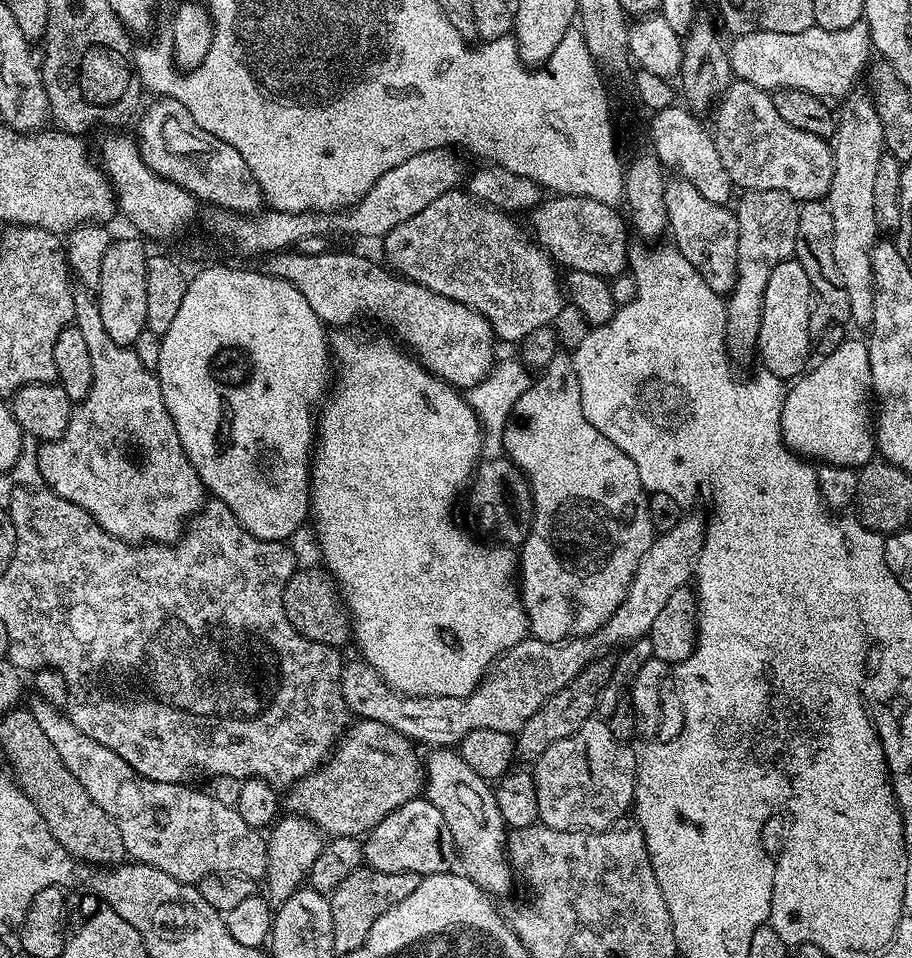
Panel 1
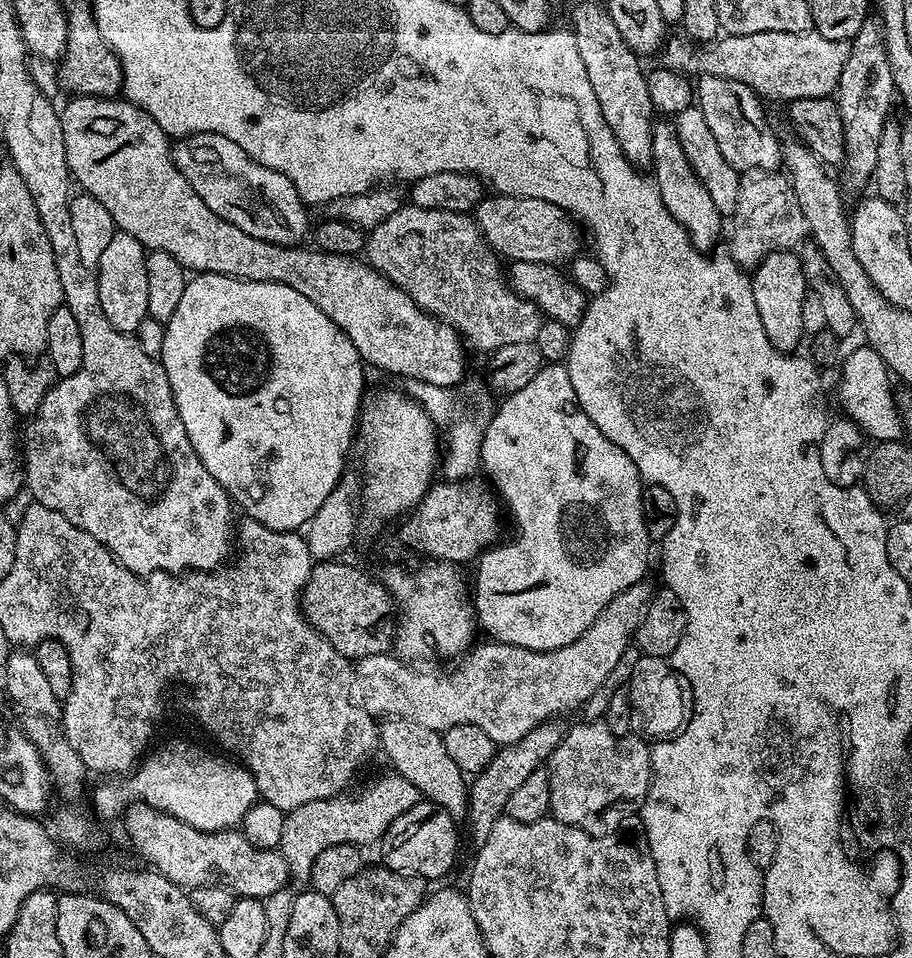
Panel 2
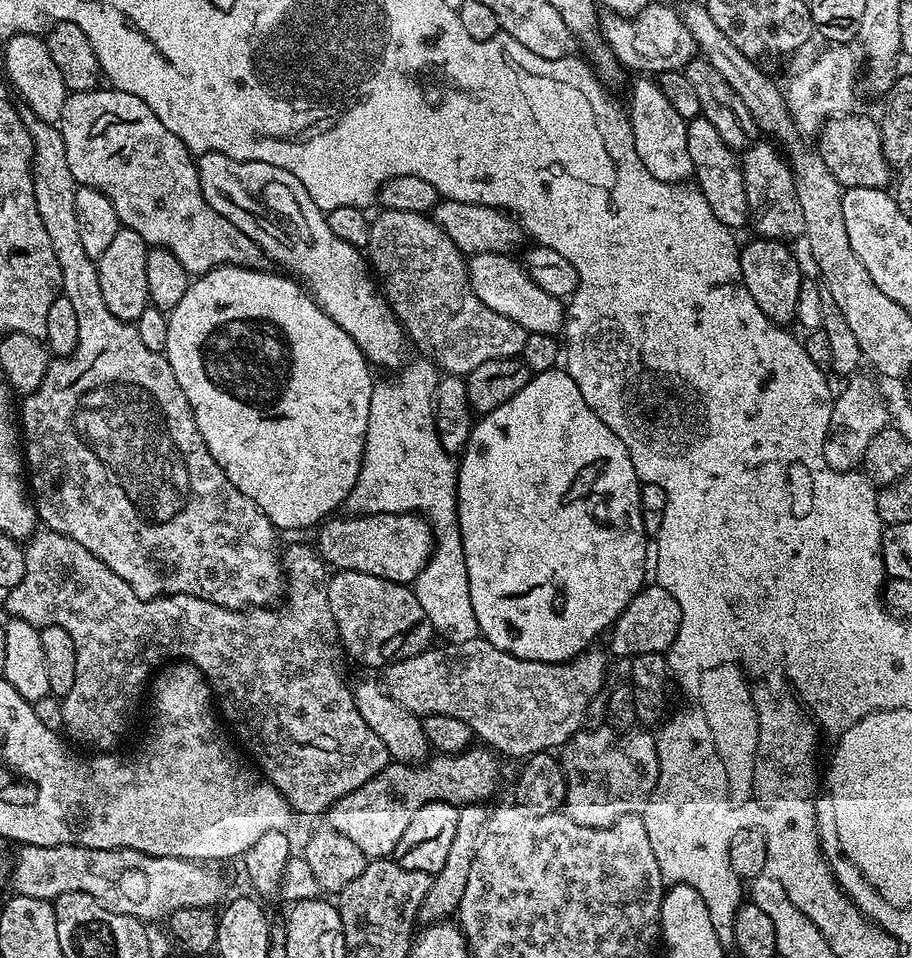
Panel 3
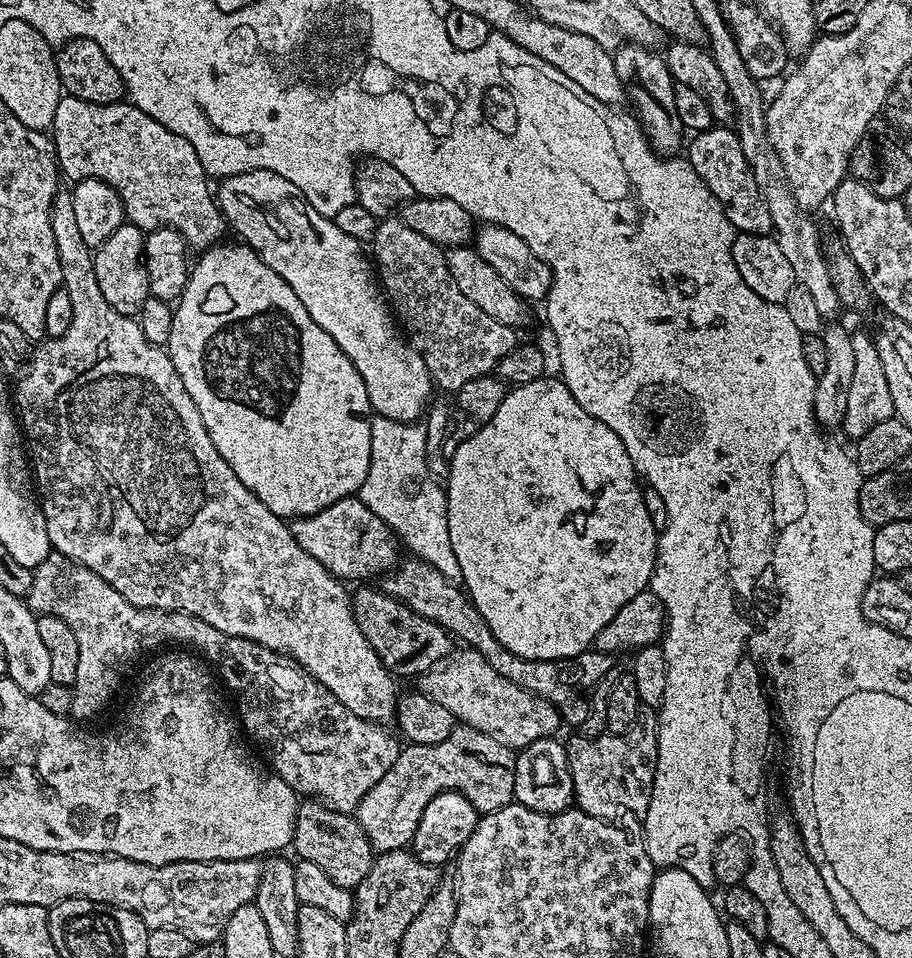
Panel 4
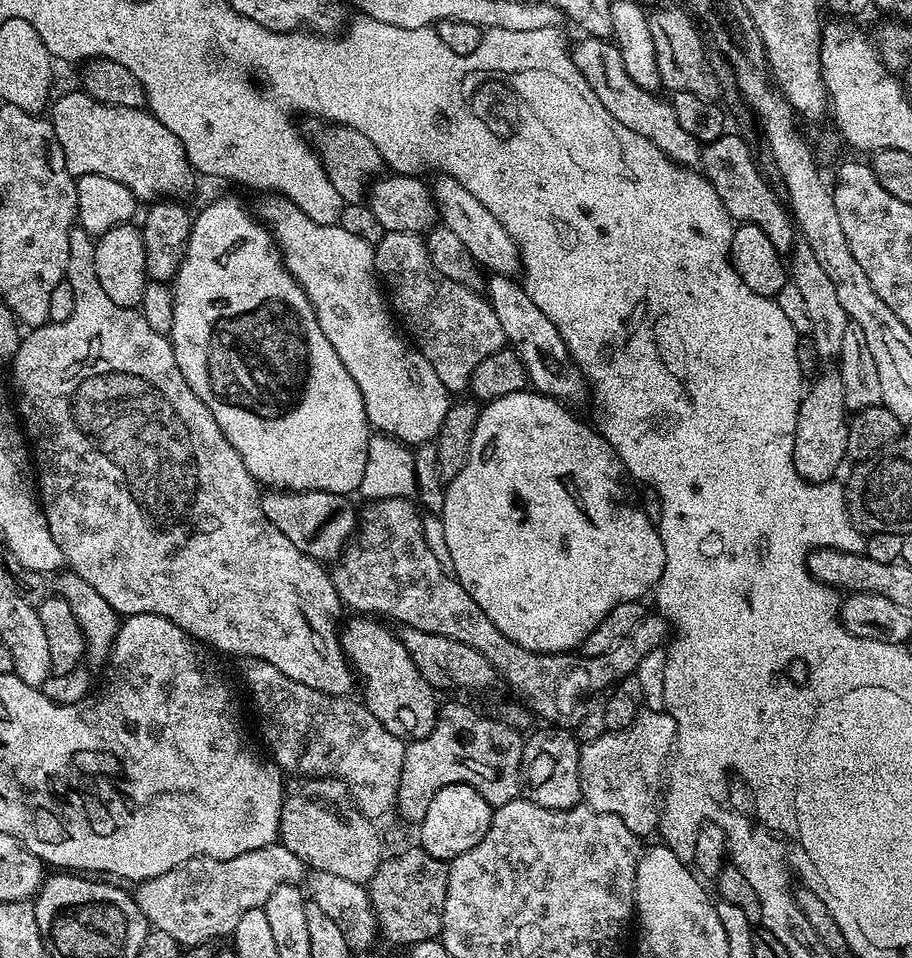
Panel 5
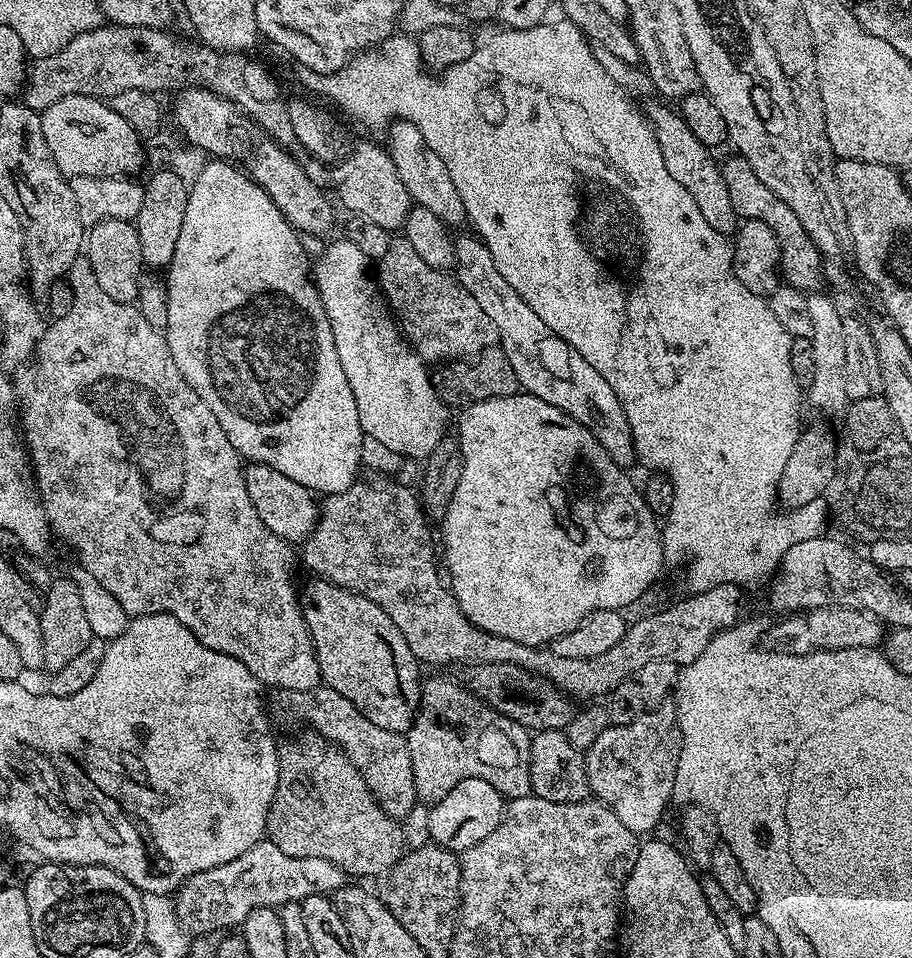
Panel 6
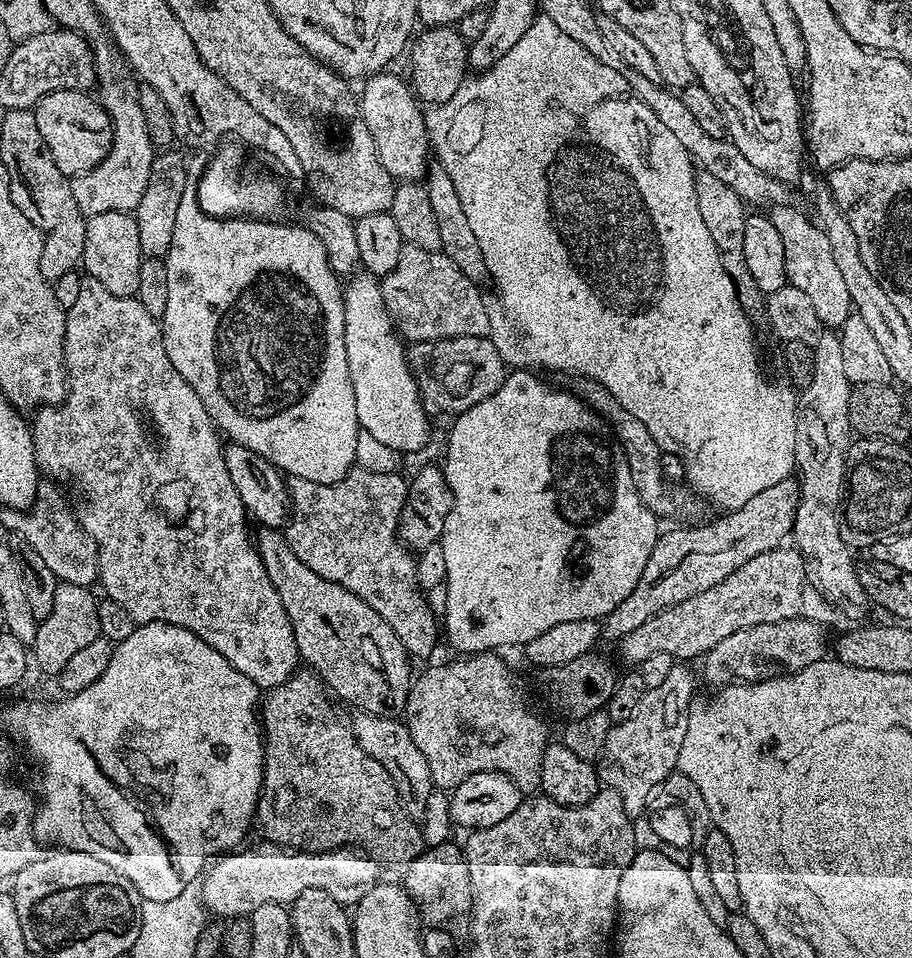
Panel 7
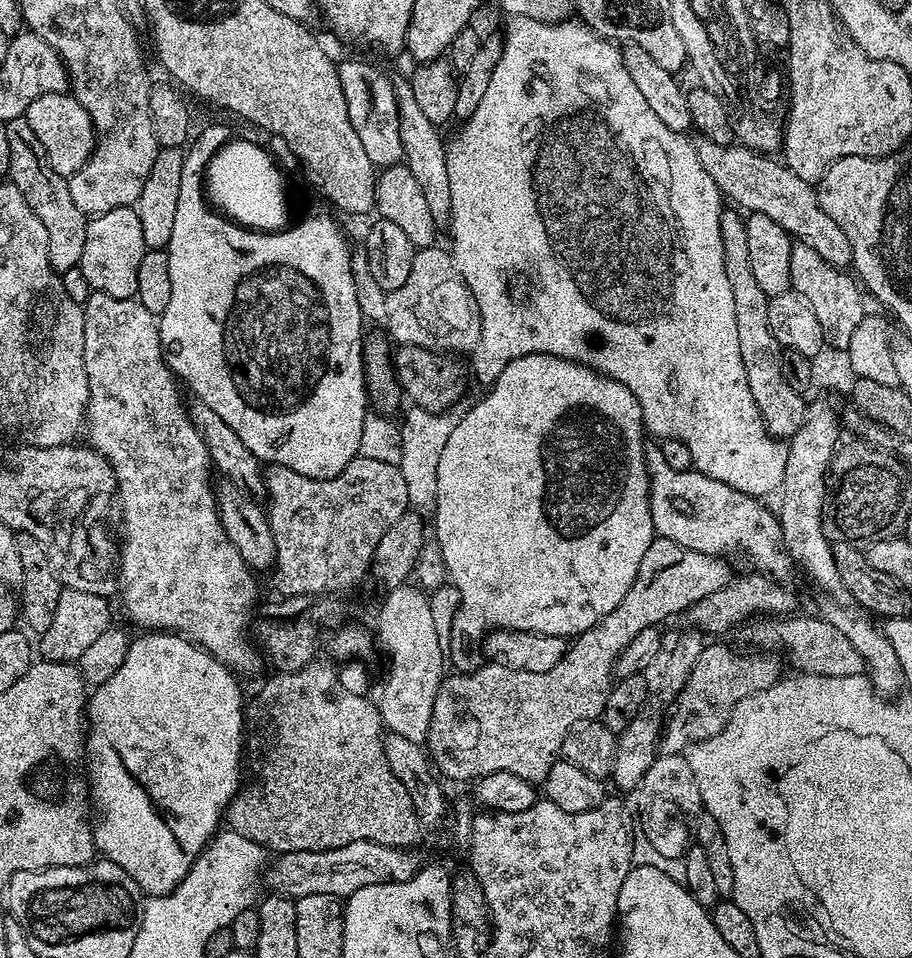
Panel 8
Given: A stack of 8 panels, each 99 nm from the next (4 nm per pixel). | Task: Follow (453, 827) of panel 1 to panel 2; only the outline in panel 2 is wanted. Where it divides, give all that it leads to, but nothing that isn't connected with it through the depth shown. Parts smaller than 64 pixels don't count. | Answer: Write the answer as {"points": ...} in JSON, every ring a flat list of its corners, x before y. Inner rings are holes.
{"points":[[388,718,379,725,379,747,384,748,388,760,392,763,391,771,397,776,406,778,406,782,414,782,425,801,434,803,440,808,445,808,453,818,467,817,470,812,469,793,470,784,466,773,446,754,446,746,441,733,426,730,409,720]]}

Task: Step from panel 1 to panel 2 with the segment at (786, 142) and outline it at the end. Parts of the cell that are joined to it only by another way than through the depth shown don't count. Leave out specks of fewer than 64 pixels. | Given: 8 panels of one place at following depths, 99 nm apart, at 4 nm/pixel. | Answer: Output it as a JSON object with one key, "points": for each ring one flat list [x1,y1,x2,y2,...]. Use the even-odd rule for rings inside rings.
{"points":[[702,76,695,81,694,100,702,110,702,118,706,118,706,123,710,125,710,131,718,141,718,147,722,149,726,162,730,162,730,166,734,166,737,172,741,174,751,174,755,171,774,172,781,167,782,140,776,137,775,130,768,125,768,120,764,117,764,108,760,105,761,99,750,86,746,86,741,80,727,80,721,76]]}

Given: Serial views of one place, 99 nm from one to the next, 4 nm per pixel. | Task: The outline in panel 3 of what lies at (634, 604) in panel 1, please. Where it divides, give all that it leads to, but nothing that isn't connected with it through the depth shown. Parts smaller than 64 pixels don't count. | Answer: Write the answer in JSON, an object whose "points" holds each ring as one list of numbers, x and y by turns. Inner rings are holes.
{"points":[[477,638,470,642,433,646,414,658,396,660,383,669,382,683,388,696,402,702,402,706,406,706,406,710,410,710,415,716,423,718,442,714,458,718,466,722,466,726,470,726,473,737,480,739,481,736,484,739,481,741,501,757,527,758,536,752,559,749,585,727,586,710,592,699,601,695,603,688,600,687,608,672,610,656,607,651,604,652,599,652,596,646,592,646,562,664,547,664,514,658,514,654,498,650,498,646,494,646,489,640]]}

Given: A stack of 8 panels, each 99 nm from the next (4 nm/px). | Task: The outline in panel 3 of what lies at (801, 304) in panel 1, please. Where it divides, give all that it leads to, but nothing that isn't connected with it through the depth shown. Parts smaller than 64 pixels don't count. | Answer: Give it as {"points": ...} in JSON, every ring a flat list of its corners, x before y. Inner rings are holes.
{"points":[[752,238,748,245,740,248,740,269,744,289,758,302,758,310,774,323,788,326,795,321,798,310,798,290,802,273,796,256,782,240]]}

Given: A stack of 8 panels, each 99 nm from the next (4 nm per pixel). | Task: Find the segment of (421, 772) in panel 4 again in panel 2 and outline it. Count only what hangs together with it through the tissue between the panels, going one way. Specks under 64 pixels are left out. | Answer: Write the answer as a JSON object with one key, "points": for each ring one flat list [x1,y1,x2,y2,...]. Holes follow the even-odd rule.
{"points":[[395,774,387,775,370,781,368,788,353,796,341,794,328,800,306,802,306,806,298,806,298,810,285,815,278,851,286,858,288,875,295,883,297,880,298,883,307,885,311,881,314,858,318,858,322,850,339,844,375,845,386,834,394,818,406,814,406,810,421,803,422,797,414,782,406,782,406,778]]}

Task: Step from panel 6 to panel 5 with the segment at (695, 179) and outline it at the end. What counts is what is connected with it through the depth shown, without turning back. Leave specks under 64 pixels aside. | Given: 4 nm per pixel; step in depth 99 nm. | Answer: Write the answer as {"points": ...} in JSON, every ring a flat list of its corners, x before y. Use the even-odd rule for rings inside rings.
{"points":[[580,38,576,49,571,49,572,61,586,78,586,82,598,94,598,102,606,110,610,110,610,118,622,122,626,130,634,130,642,138,654,142,658,150,662,150,675,164,681,166,696,166,700,163,702,145,691,134,682,130,678,117,674,115,671,103,663,100,663,95,648,92,630,74,626,74,626,66,622,66,622,54,616,49,615,43,604,38]]}

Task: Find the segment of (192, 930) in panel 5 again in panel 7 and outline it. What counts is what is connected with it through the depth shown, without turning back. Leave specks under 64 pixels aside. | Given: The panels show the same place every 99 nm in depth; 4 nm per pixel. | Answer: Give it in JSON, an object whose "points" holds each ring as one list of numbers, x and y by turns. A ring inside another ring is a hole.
{"points":[[260,842,257,848,247,848,217,859,199,885,200,901,211,915,212,912,216,915,213,917,251,917,252,912,258,910,258,906,266,906,266,902,291,905,305,890,326,890,338,903,355,906,382,880,381,861,356,850,338,848,334,852,294,852,267,842]]}

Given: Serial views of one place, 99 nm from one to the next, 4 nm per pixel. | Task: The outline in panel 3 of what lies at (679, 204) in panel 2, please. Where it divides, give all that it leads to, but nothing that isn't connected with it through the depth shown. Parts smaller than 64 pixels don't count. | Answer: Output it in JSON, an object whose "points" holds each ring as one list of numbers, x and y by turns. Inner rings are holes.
{"points":[[640,74,628,88,628,121,634,134,634,150,642,158,642,166,658,178,658,182,688,182,693,179,694,162,690,162,690,150,686,146,688,121,670,106,666,94,662,94,659,83,651,75]]}

